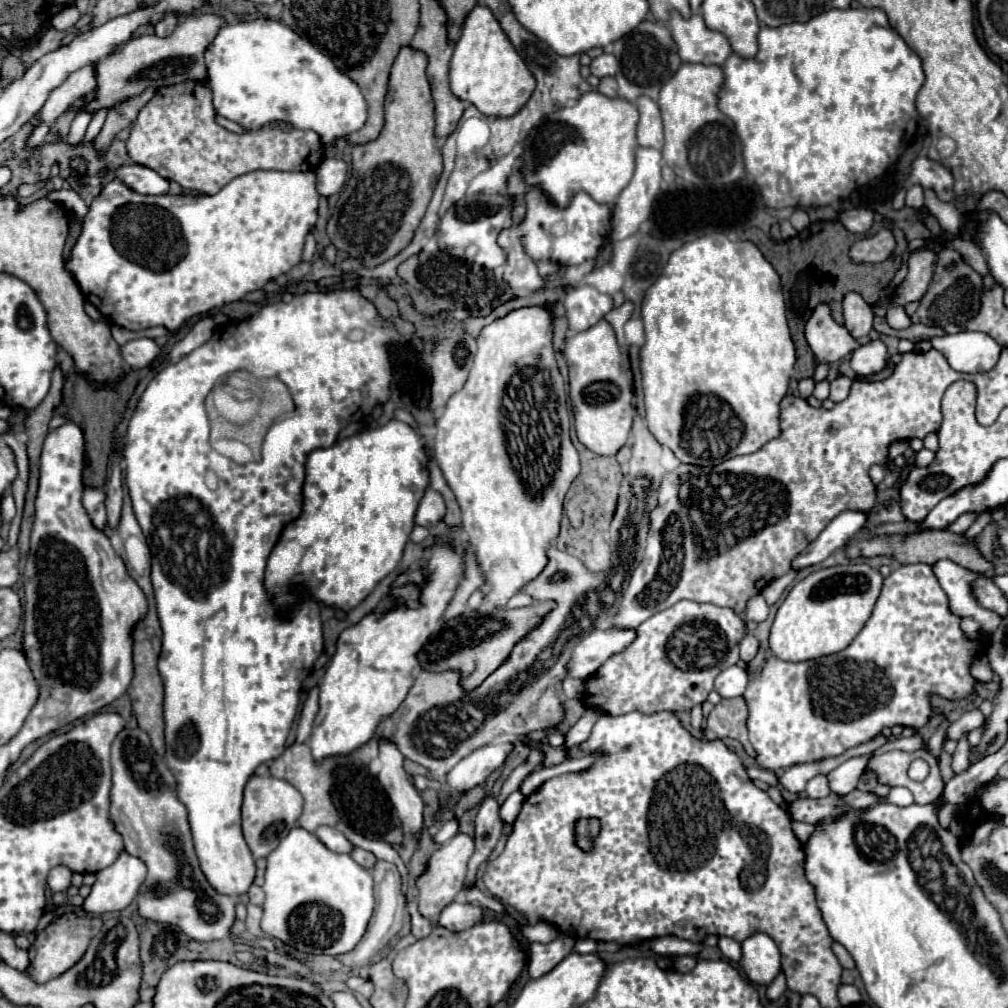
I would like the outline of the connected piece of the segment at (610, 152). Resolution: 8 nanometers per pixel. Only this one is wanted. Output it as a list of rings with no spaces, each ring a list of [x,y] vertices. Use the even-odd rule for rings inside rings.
[[[599,91],[583,93],[573,107],[563,107],[557,113],[543,117],[529,137],[525,139],[525,181],[527,185],[539,185],[553,203],[565,207],[575,193],[587,191],[597,203],[613,203],[617,195],[627,187],[635,169],[635,127],[639,121],[639,109],[623,97],[605,97]]]

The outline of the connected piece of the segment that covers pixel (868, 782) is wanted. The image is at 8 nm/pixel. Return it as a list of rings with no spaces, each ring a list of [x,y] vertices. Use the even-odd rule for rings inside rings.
[[[867,769],[867,771],[865,771],[863,775],[861,775],[861,779],[859,779],[859,785],[857,785],[857,789],[861,789],[861,791],[873,791],[877,783],[879,783],[879,779],[877,779],[875,771]]]

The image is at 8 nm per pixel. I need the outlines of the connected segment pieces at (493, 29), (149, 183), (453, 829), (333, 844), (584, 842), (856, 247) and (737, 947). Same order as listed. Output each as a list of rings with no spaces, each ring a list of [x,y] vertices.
[[[477,5],[465,19],[461,39],[455,45],[451,59],[451,91],[463,101],[471,101],[483,115],[509,117],[517,113],[535,89],[535,77],[527,71],[527,65],[511,47],[507,35],[499,27],[499,21],[487,7]]]
[[[123,165],[115,175],[133,191],[143,195],[165,195],[169,193],[169,181],[157,171],[143,165]]]
[[[455,819],[443,823],[443,825],[439,827],[437,835],[433,835],[433,841],[435,841],[435,843],[445,843],[445,841],[449,841],[449,839],[457,833],[457,827],[459,827],[459,823],[457,823]]]
[[[319,827],[315,831],[315,835],[335,853],[351,853],[355,849],[355,845],[341,831],[337,831],[333,827]]]
[[[577,819],[575,843],[583,851],[591,851],[595,837],[599,835],[599,819]]]
[[[881,229],[879,233],[853,243],[849,255],[855,263],[877,263],[877,259],[887,259],[893,247],[895,247],[893,233]]]
[[[721,937],[721,939],[719,939],[719,949],[721,949],[721,953],[723,953],[727,959],[731,959],[731,961],[735,961],[735,963],[739,963],[741,957],[743,957],[743,953],[741,953],[741,943],[737,943],[735,939]]]

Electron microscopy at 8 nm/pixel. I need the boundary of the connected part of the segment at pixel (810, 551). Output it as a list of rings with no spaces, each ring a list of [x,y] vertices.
[[[843,511],[837,515],[823,533],[809,543],[809,547],[793,561],[795,569],[803,569],[827,559],[833,551],[845,547],[869,521],[871,511]]]

